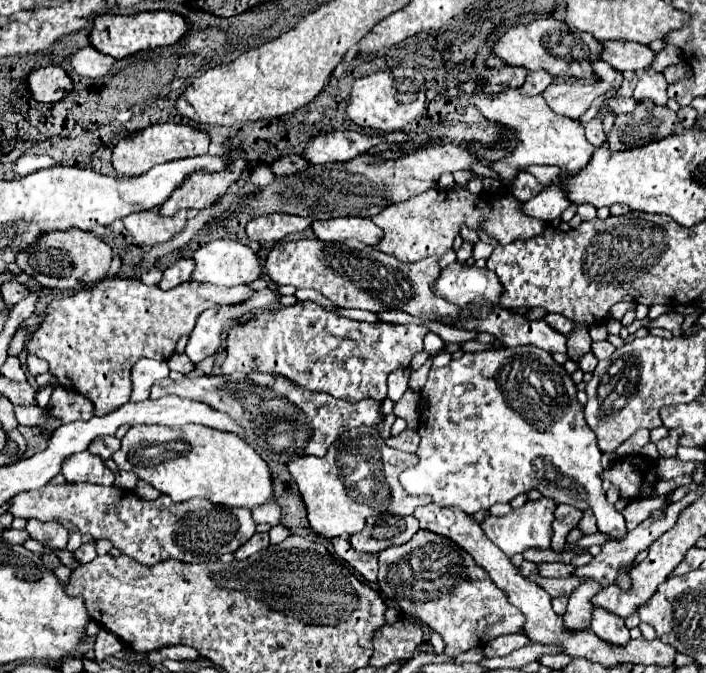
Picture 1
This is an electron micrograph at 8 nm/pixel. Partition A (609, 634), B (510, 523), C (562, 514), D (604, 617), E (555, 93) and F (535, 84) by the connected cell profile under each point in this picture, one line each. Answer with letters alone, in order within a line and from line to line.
A D
B
C
E
F

